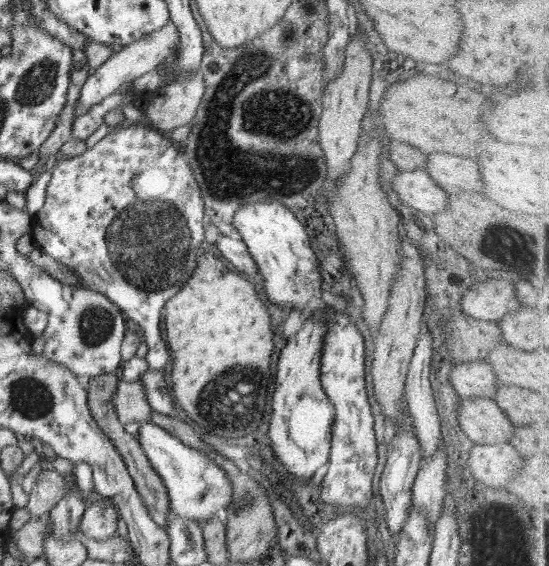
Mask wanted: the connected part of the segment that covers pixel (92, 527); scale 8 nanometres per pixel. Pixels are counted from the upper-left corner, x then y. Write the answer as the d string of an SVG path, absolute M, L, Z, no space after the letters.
M111 498L99 499L85 508L79 531L96 541L110 539L119 533L120 515Z

